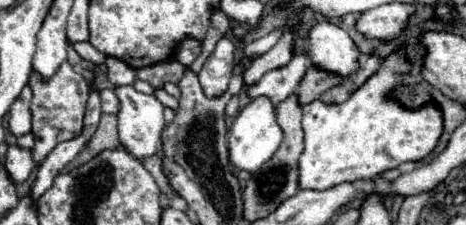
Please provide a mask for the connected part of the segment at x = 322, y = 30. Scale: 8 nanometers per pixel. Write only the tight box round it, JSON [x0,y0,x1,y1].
[294,23,358,75]

